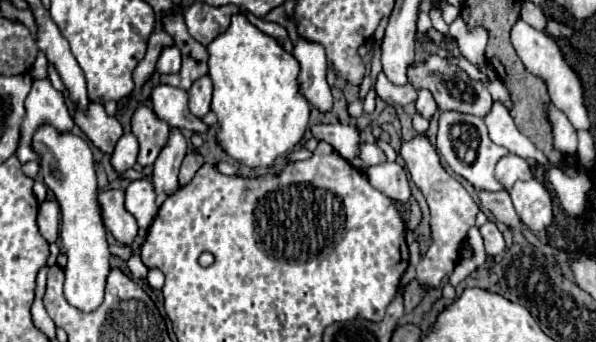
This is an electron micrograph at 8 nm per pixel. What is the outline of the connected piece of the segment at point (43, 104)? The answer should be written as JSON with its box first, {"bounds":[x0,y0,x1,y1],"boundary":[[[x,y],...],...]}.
{"bounds":[16,78,74,164],"boundary":[[[36,78],[32,82],[32,90],[26,98],[26,118],[22,122],[22,140],[16,150],[16,156],[22,164],[36,158],[36,154],[32,154],[32,148],[28,146],[28,142],[32,140],[32,130],[36,130],[36,126],[40,126],[40,122],[48,122],[48,124],[56,126],[58,130],[72,130],[72,126],[74,126],[62,92],[58,92],[50,84],[48,78]]]}

